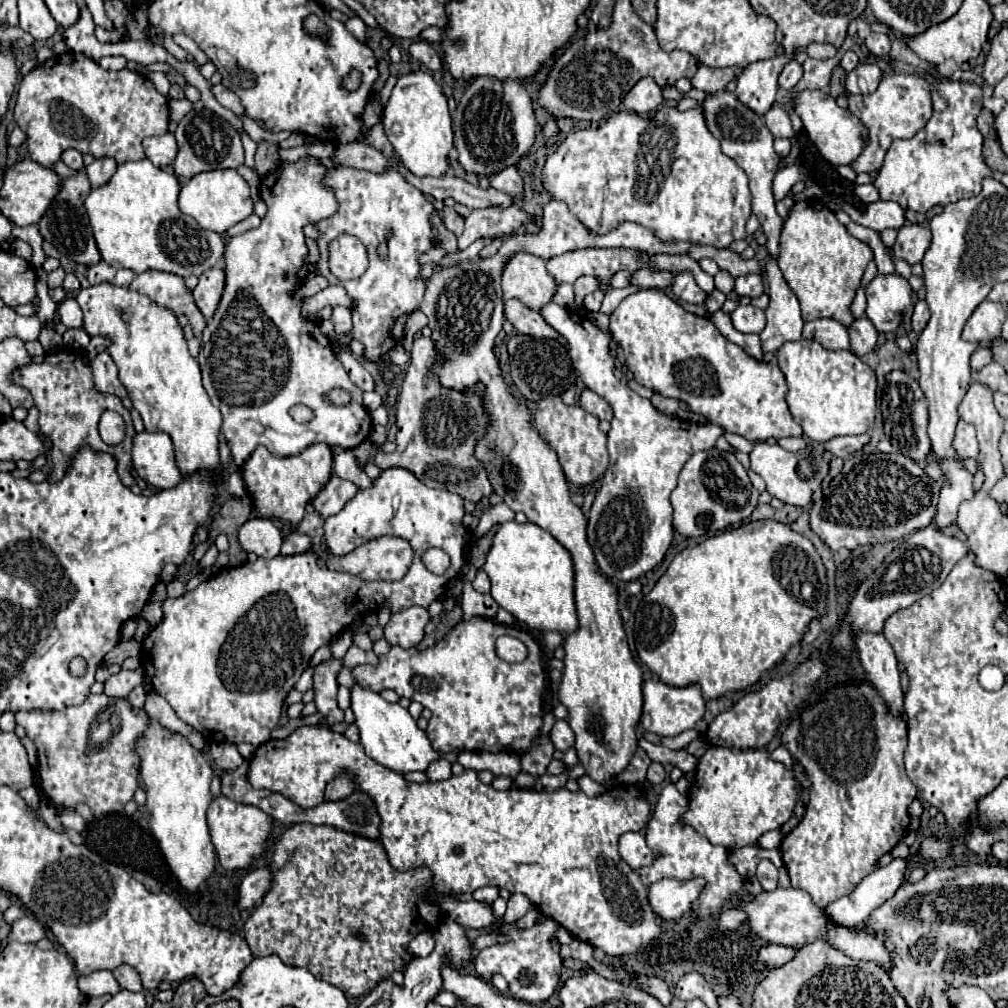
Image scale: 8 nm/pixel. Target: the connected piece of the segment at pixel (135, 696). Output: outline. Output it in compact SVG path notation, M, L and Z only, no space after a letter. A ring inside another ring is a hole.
M139 685L139 687L135 687L131 693L129 693L129 703L133 705L133 707L137 707L137 709L141 709L143 707L143 703L145 703L145 699L147 699L147 693L145 693L145 689Z

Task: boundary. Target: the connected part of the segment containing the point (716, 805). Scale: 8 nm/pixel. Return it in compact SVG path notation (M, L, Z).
M707 747L707 751L703 753L703 757L699 759L699 765L697 765L697 775L695 775L695 783L691 787L691 793L689 793L689 811L683 815L683 823L689 823L695 831L699 831L701 835L705 835L713 845L723 845L727 849L739 849L739 847L745 847L745 845L757 845L757 839L771 831L771 829L779 829L795 811L795 805L802 801L805 805L809 802L810 782L808 776L802 766L794 761L793 768L785 767L783 763L777 763L777 761L771 761L769 759L769 753L765 749L747 749L747 751L733 751L733 749L725 749L725 747Z

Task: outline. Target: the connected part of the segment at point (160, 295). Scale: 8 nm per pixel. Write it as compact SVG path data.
M145 271L139 273L127 289L147 295L153 303L167 307L169 311L175 311L177 317L185 315L189 319L193 335L201 339L207 321L203 319L203 313L197 309L193 301L193 293L187 289L183 277L163 271Z

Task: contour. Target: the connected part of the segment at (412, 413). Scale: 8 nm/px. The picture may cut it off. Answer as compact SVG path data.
M421 337L413 343L413 369L408 369L403 381L403 387L399 391L399 405L397 405L397 451L386 454L380 449L374 448L372 441L367 439L355 447L355 455L359 457L361 465L365 465L367 459L371 459L379 469L387 467L405 467L413 471L427 487L433 489L447 489L453 493L459 493L463 499L479 503L481 497L491 495L493 487L487 477L487 469L479 459L475 459L475 443L483 439L483 431L487 431L487 415L483 415L483 403L475 399L475 395L463 395L463 391L447 391L440 385L438 377L432 372L432 365L440 360L431 343L431 337Z

